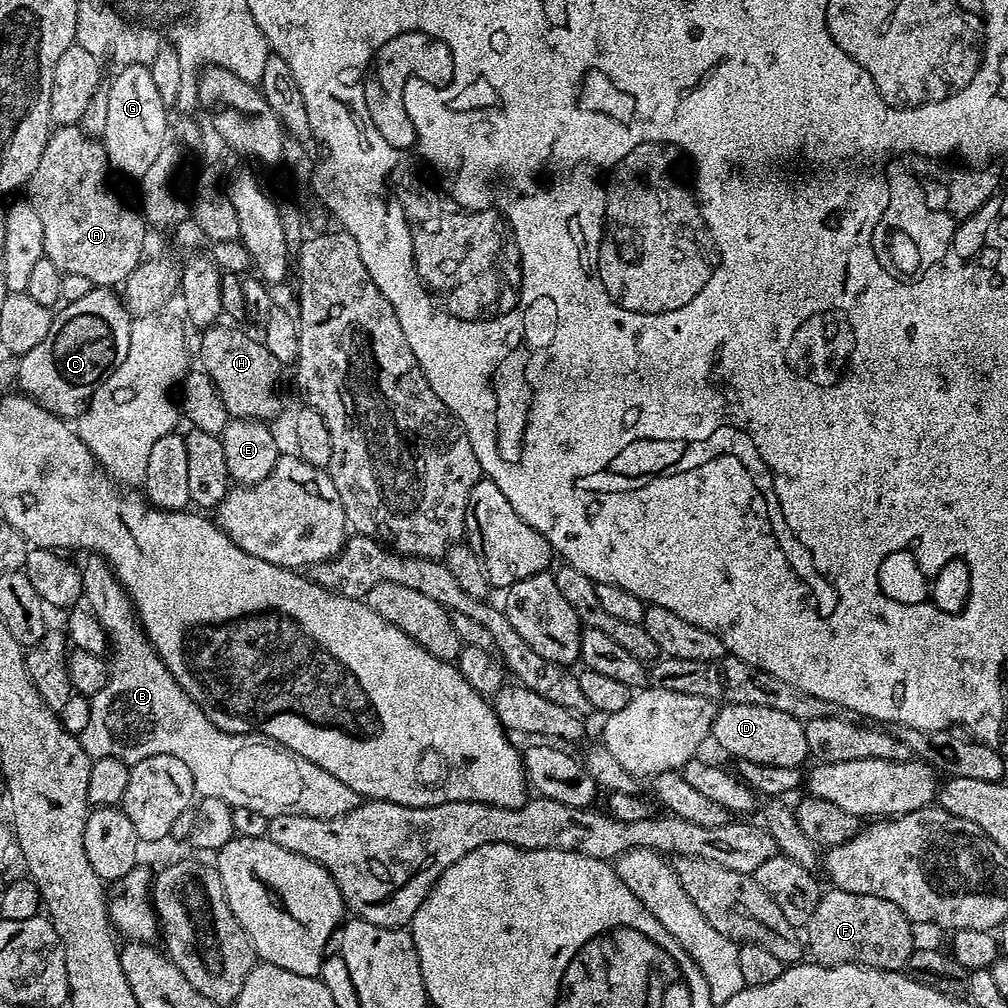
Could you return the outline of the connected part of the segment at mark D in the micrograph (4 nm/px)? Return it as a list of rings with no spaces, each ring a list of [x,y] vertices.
[[[725,704],[717,711],[712,723],[711,739],[724,752],[729,752],[736,760],[749,760],[766,766],[794,766],[800,768],[803,760],[809,759],[806,746],[806,730],[804,723],[798,718],[790,718],[790,714],[782,714],[778,710],[770,710],[770,706],[746,706],[745,704]]]

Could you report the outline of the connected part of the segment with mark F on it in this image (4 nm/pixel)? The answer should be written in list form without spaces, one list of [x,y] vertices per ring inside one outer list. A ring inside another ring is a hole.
[[[839,890],[825,891],[821,895],[818,906],[814,906],[814,914],[806,925],[806,948],[817,964],[860,964],[864,968],[880,968],[884,972],[898,972],[907,969],[908,959],[914,950],[912,947],[913,923],[894,902],[886,902],[886,898],[874,898],[870,894],[854,894]]]

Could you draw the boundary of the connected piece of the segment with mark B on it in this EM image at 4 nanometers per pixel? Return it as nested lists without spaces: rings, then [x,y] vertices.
[[[96,563],[100,564],[83,565],[83,599],[88,600],[87,607],[108,636],[111,672],[106,686],[91,697],[90,722],[87,723],[84,733],[79,736],[88,756],[93,760],[118,758],[131,766],[154,754],[174,754],[174,758],[186,762],[186,767],[194,778],[196,791],[201,797],[222,798],[233,808],[258,810],[258,814],[269,818],[278,814],[302,814],[310,818],[329,820],[335,816],[345,816],[347,812],[356,808],[356,792],[350,790],[346,782],[338,782],[334,774],[326,774],[322,766],[314,766],[314,762],[294,754],[294,750],[255,731],[230,733],[214,726],[214,722],[210,722],[204,711],[188,697],[186,690],[148,643],[148,638],[138,623],[132,601],[128,599],[127,592],[116,579],[115,572],[107,563]]]

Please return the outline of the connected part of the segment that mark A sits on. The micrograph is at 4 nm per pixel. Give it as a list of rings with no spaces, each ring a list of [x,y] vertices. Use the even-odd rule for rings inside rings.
[[[65,124],[49,135],[46,150],[42,150],[42,159],[38,162],[38,170],[34,170],[26,185],[27,199],[32,208],[38,210],[38,219],[42,222],[44,255],[54,262],[54,266],[58,266],[61,274],[83,274],[85,278],[90,278],[94,286],[123,285],[145,255],[146,221],[135,207],[127,208],[108,189],[108,174],[110,167],[103,143],[89,136],[82,127]]]

